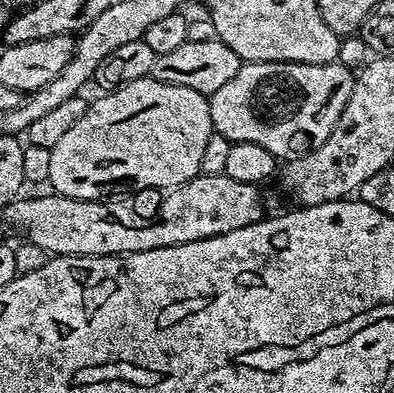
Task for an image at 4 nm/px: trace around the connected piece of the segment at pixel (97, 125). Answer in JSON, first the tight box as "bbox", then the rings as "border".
{"bbox":[48,77,214,199],"border":[[[147,77],[140,81],[132,81],[123,87],[116,87],[113,91],[99,94],[99,99],[95,103],[91,102],[86,108],[84,117],[56,141],[56,145],[50,148],[50,160],[48,161],[48,173],[50,174],[48,183],[57,194],[67,195],[73,199],[101,199],[117,196],[119,193],[133,193],[135,191],[145,191],[147,187],[157,187],[159,189],[169,189],[178,187],[181,183],[186,183],[190,179],[196,178],[200,174],[200,161],[204,154],[204,145],[208,145],[208,137],[214,131],[212,117],[210,116],[210,101],[207,96],[201,95],[196,89],[188,89],[184,85],[168,85],[164,81],[156,81],[153,77]]]}

